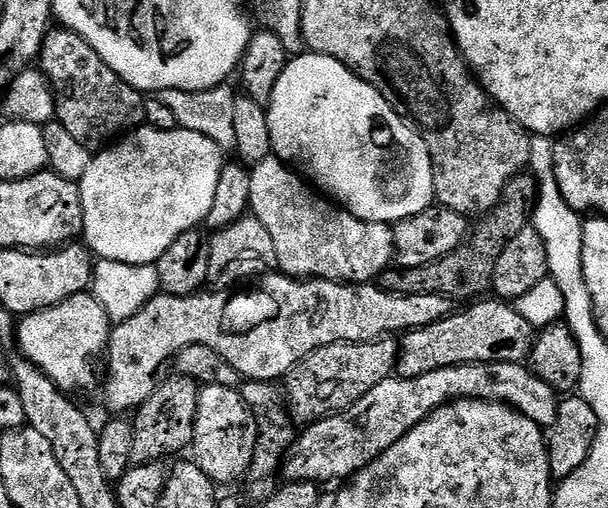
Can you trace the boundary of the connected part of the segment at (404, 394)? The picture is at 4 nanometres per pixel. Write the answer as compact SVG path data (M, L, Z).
M490 362L489 364L459 364L442 370L430 370L430 374L422 374L422 378L402 378L398 375L391 375L378 382L370 394L366 394L356 404L350 406L344 412L334 416L325 416L323 420L316 420L313 424L307 425L293 440L287 452L284 453L282 461L282 473L284 480L288 482L315 482L317 485L325 486L331 480L347 482L356 473L366 466L370 466L377 460L394 442L398 442L414 426L430 414L454 400L494 400L498 404L506 404L509 408L515 408L530 422L534 422L539 428L550 430L554 426L554 418L558 418L560 400L555 388L550 387L542 377L536 375L531 367L523 363L514 362Z

